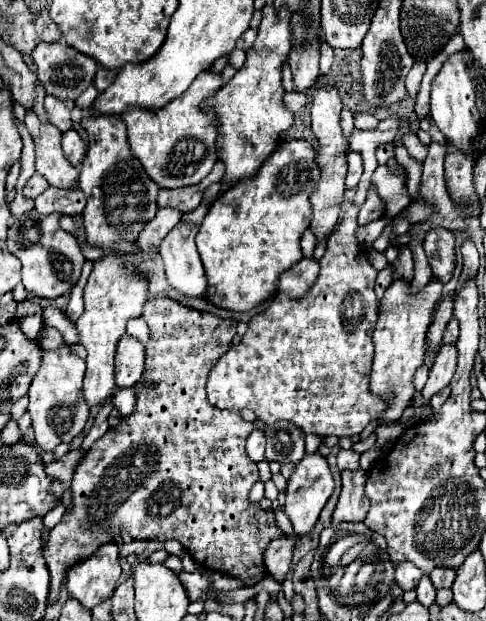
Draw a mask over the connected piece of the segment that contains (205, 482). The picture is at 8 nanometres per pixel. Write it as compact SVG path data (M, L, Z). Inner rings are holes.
M150 297L144 303L142 317L146 319L146 323L150 327L150 341L146 345L146 369L144 369L142 379L156 381L156 387L154 389L148 389L148 387L140 387L138 389L134 411L128 417L122 417L122 421L116 427L110 427L106 431L106 435L100 437L90 447L86 459L78 465L78 469L74 473L74 481L72 481L74 501L72 501L72 507L62 517L62 521L50 531L48 545L44 549L44 559L46 559L46 565L50 569L50 601L54 601L58 597L62 579L64 579L66 571L70 569L70 565L74 565L80 559L88 557L88 553L92 555L100 545L112 541L112 537L116 537L120 533L130 533L134 539L140 539L140 541L168 541L168 539L176 539L192 555L192 559L196 559L196 563L200 567L214 569L214 571L220 571L220 573L226 573L226 575L232 575L232 577L238 577L238 579L256 579L256 577L260 577L264 573L264 557L262 557L264 549L268 547L268 543L272 539L276 539L276 537L282 535L282 531L274 523L274 511L264 511L260 505L250 505L250 501L248 501L248 493L250 493L252 485L258 481L258 467L256 467L256 463L252 463L248 459L248 455L244 451L246 439L254 431L254 423L244 421L240 417L240 411L222 411L222 409L216 409L206 399L206 379L208 379L208 373L214 367L214 363L218 361L218 357L222 357L230 349L232 339L236 335L236 321L232 321L232 319L220 319L216 315L196 311L192 307L186 307L186 305L170 299L170 297Z

